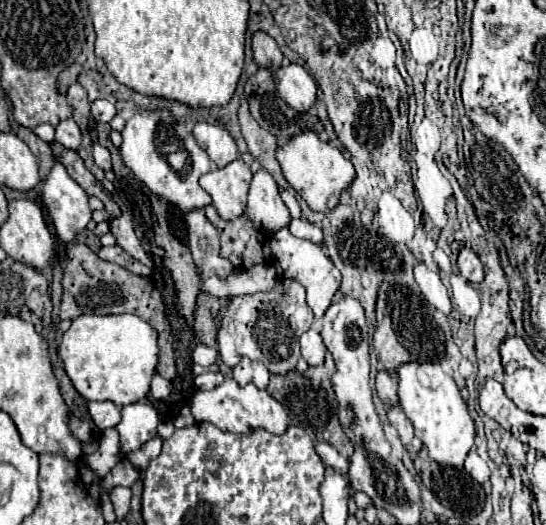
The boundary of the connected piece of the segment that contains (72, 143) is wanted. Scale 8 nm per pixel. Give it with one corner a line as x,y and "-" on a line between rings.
65,119
55,129
55,141
59,141
67,149
77,149
81,141
81,131
73,119

